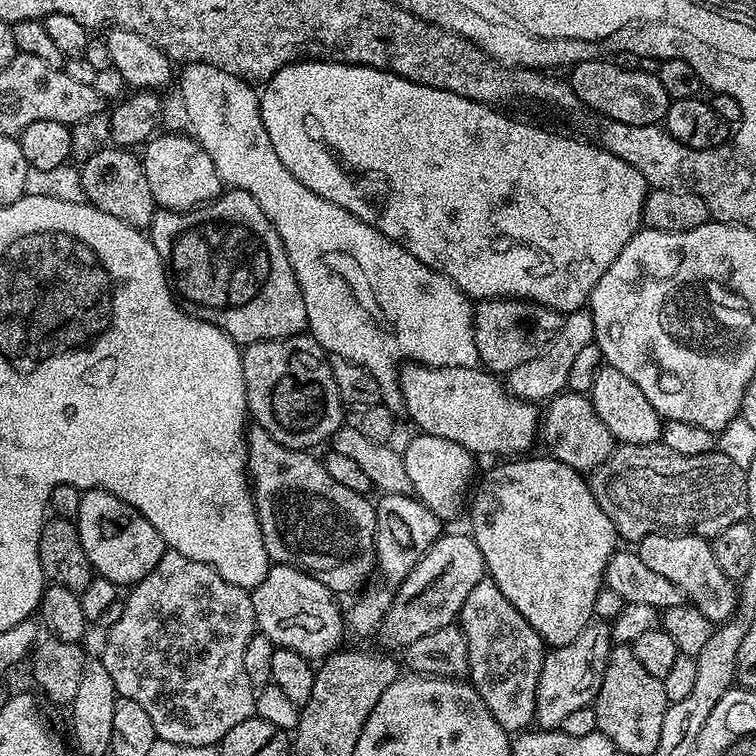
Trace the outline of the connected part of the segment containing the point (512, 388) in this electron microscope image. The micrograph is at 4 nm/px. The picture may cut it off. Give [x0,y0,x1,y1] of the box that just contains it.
[506,310,596,402]

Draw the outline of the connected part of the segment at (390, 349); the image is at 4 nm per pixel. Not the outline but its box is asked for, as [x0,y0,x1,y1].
[178,64,480,394]

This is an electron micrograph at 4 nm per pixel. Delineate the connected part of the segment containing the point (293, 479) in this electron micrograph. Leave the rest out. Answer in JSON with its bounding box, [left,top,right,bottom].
[246,426,376,594]

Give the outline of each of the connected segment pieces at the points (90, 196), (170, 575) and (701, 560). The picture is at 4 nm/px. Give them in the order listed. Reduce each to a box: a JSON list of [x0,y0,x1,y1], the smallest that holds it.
[[79,146,158,230],[102,550,258,748],[638,532,738,622]]

